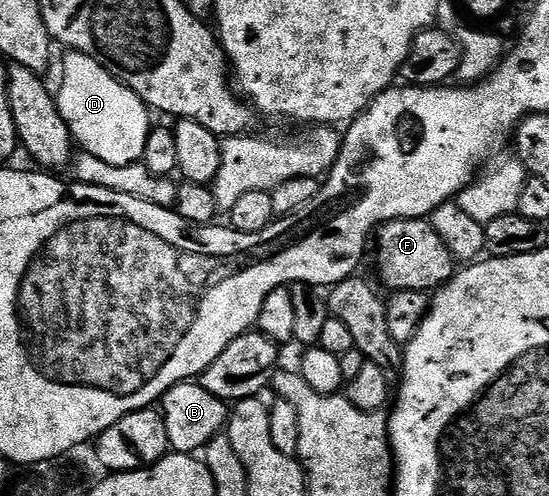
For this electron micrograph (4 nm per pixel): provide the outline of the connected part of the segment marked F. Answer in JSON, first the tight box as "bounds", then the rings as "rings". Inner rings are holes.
{"bounds":[374,219,458,293],"rings":[[[431,219],[391,220],[381,224],[374,236],[376,264],[388,290],[431,293],[448,283],[458,271],[458,261],[439,236]]]}

